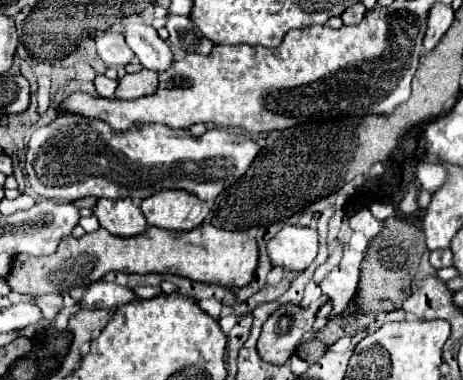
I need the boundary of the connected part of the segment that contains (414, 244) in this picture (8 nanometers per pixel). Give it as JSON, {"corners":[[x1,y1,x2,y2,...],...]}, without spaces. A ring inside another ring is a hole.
{"corners":[[389,217,385,221,385,229,369,241,365,259,361,261,361,277,355,297,343,313,343,323,347,323,347,333,359,333,369,327,371,321,377,319,383,311,401,309,403,301,411,295,413,277,419,267,421,255,427,251,423,231,401,217]]}

